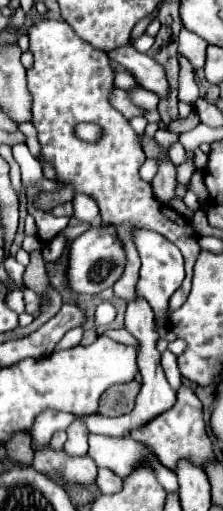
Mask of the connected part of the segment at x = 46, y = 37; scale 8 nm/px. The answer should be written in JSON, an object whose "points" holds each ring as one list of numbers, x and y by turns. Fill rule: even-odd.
{"points":[[42,17,28,31,28,37,30,53,34,55,34,67,28,69,26,79,28,93,34,97,30,111,38,131,42,157,56,169,56,183,70,185,76,195,84,193,96,201,102,221,114,227,116,237,120,239,126,253,124,273,112,287,114,295,124,301,134,299,136,295,134,285,138,279,140,257,132,243,130,231,134,227,142,227,168,237,182,251,185,278,169,300,170,309,180,308,191,290,192,267,200,255,198,237,190,221,156,201,150,183,144,183,138,177,138,167,144,163,144,153,128,121,108,103,110,89,114,87,114,71,110,67,108,55,104,51,96,51,90,43,82,43,82,39,76,37,76,33,64,21],[78,121,92,121,104,127,102,141,88,145,76,139,72,127]]}

